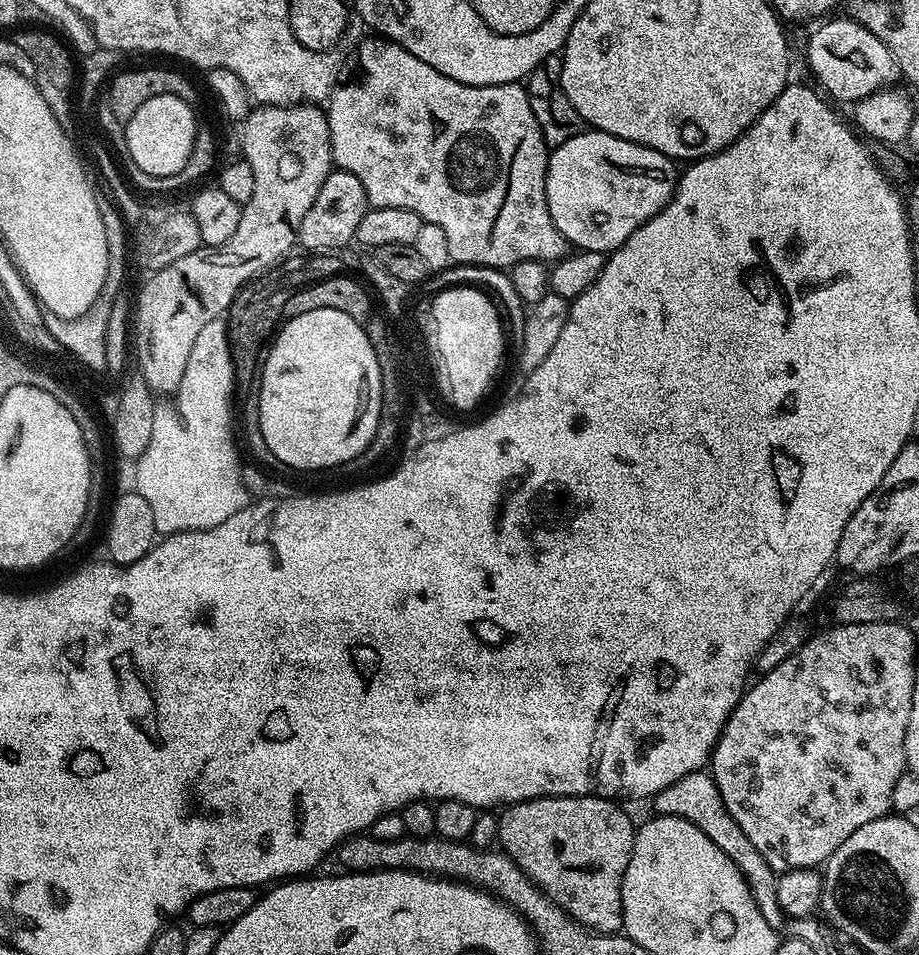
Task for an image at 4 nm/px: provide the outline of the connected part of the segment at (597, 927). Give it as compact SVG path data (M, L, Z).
M543 796L537 800L524 800L521 804L507 805L499 813L499 837L498 844L503 852L524 871L528 879L559 906L566 915L572 917L585 928L590 928L598 932L616 934L624 927L624 915L622 914L622 878L626 866L630 862L630 854L634 846L636 828L632 820L623 812L621 805L614 800L605 800L603 796Z

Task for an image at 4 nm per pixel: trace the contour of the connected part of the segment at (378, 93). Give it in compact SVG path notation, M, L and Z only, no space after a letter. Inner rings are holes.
M387 38L376 40L361 39L354 52L354 61L360 67L360 77L356 84L337 86L332 89L326 101L326 115L330 142L332 143L332 163L341 172L354 174L358 182L362 182L362 190L366 190L369 205L374 208L386 206L402 206L406 210L414 210L424 219L425 224L442 226L446 233L446 243L450 245L453 261L460 266L479 266L493 270L510 270L518 262L527 260L543 260L555 262L569 255L568 239L554 226L554 218L550 218L550 210L546 206L546 170L548 169L549 146L542 138L542 130L538 126L538 118L534 118L534 110L530 110L528 89L523 83L495 84L494 86L470 86L462 82L454 82L454 78L446 78L446 74L438 74L434 66L426 66L422 58L414 58L410 50Z

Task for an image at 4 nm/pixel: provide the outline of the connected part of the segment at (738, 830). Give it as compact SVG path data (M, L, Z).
M711 771L691 772L686 774L686 778L678 778L674 786L666 786L666 790L662 790L654 797L654 804L656 804L655 811L659 815L677 816L686 818L686 822L694 822L694 826L698 826L698 830L702 830L702 834L706 834L706 838L710 838L710 842L714 842L718 850L722 850L722 854L726 854L726 858L730 858L730 862L738 866L738 870L750 886L758 910L762 910L762 918L766 918L766 922L770 922L772 928L783 929L786 917L778 906L778 886L776 885L778 874L768 865L766 858L758 854L754 842L746 838L742 826L734 822L730 810L726 810L726 802L722 802L722 794L718 794L718 786L714 782Z

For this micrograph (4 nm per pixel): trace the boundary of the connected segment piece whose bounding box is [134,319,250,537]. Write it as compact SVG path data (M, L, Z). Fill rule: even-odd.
M223 319L206 322L202 334L194 338L194 350L190 350L190 362L186 362L186 374L174 393L176 412L161 407L154 418L154 430L146 450L135 461L135 491L146 498L154 513L154 526L161 537L173 536L175 532L197 532L226 522L238 510L250 503L250 497L240 477L242 460L236 457L232 445L232 392L234 373L232 355L228 349L228 330Z

